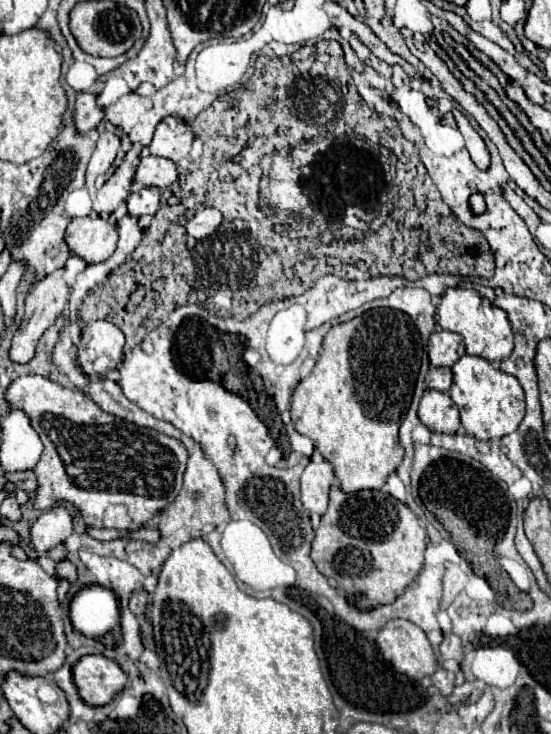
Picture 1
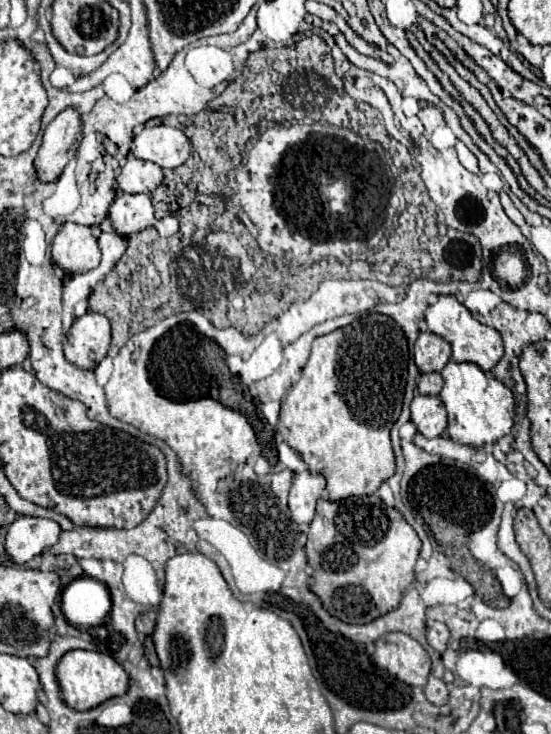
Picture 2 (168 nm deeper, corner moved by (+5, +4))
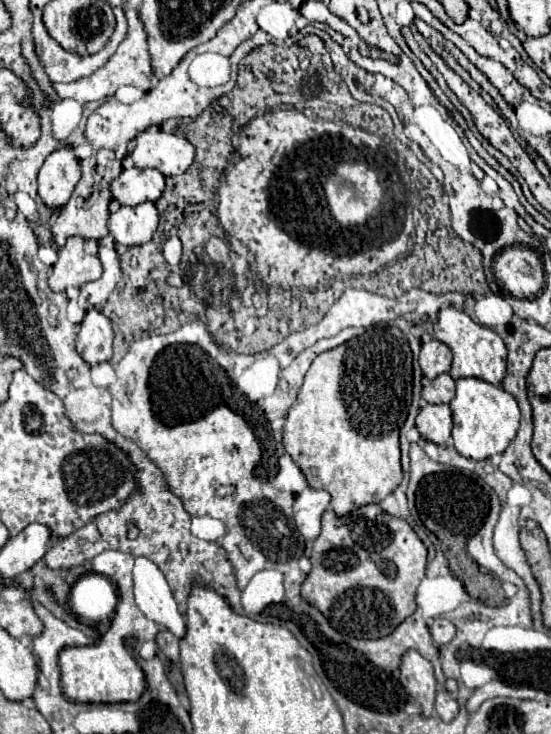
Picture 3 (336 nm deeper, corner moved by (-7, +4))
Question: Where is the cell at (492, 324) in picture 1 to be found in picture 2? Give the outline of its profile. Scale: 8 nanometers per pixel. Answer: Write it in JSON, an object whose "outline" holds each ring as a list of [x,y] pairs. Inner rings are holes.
{"outline":[[[452,294],[438,296],[436,304],[428,306],[426,322],[428,322],[430,332],[446,338],[452,344],[452,360],[456,362],[476,362],[484,372],[488,372],[500,362],[504,354],[504,342],[502,342],[500,332],[496,328],[490,328],[478,322],[476,316]]]}

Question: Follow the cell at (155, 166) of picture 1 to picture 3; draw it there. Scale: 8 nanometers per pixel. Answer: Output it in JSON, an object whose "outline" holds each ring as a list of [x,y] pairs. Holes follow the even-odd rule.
{"outline":[[[130,168],[122,170],[110,184],[110,194],[122,206],[138,206],[142,202],[156,202],[164,190],[164,176],[158,170]]]}

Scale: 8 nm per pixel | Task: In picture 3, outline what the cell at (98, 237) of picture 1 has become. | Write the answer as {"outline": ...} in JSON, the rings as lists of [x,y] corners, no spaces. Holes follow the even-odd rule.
{"outline":[[[68,238],[66,246],[60,250],[58,262],[52,266],[48,286],[54,292],[66,292],[68,288],[80,288],[86,282],[98,280],[100,274],[100,260],[84,252],[84,240]]]}

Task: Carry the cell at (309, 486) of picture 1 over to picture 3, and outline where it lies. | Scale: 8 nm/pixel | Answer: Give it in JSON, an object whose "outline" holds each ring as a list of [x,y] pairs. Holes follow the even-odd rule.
{"outline":[[[306,488],[300,498],[294,500],[294,522],[304,540],[314,540],[320,534],[320,518],[330,506],[330,494],[326,490]]]}

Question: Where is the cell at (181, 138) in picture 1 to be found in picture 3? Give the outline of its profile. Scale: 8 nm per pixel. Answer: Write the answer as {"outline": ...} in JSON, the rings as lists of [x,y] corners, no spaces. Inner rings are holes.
{"outline":[[[162,130],[156,132],[142,132],[134,138],[134,148],[128,154],[138,168],[156,168],[164,176],[178,176],[188,170],[188,166],[194,162],[194,146],[176,134],[166,134]]]}

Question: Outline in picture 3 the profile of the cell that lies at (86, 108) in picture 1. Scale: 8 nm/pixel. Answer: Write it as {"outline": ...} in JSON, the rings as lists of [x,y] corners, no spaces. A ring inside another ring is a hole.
{"outline":[[[64,146],[46,158],[38,174],[38,196],[48,208],[60,210],[68,204],[78,180],[80,162],[72,148]]]}

